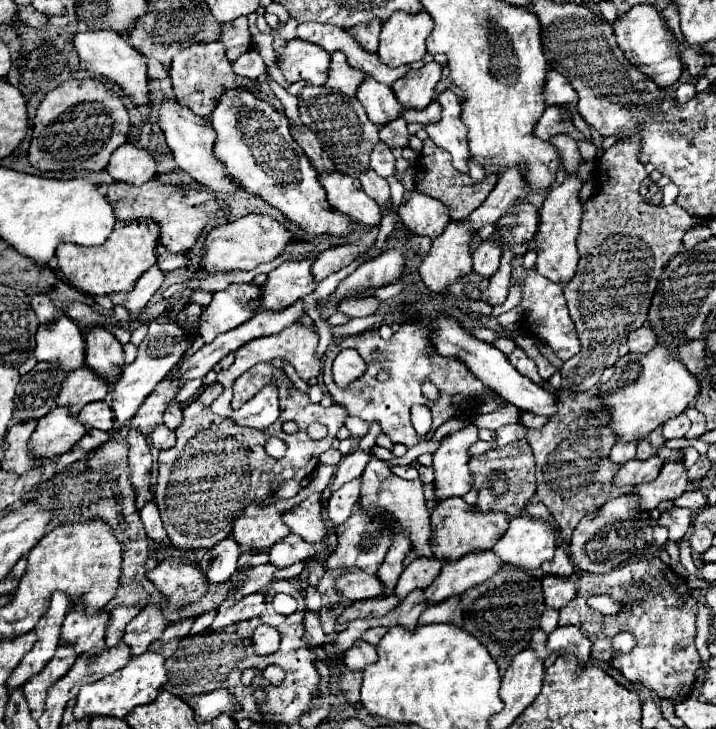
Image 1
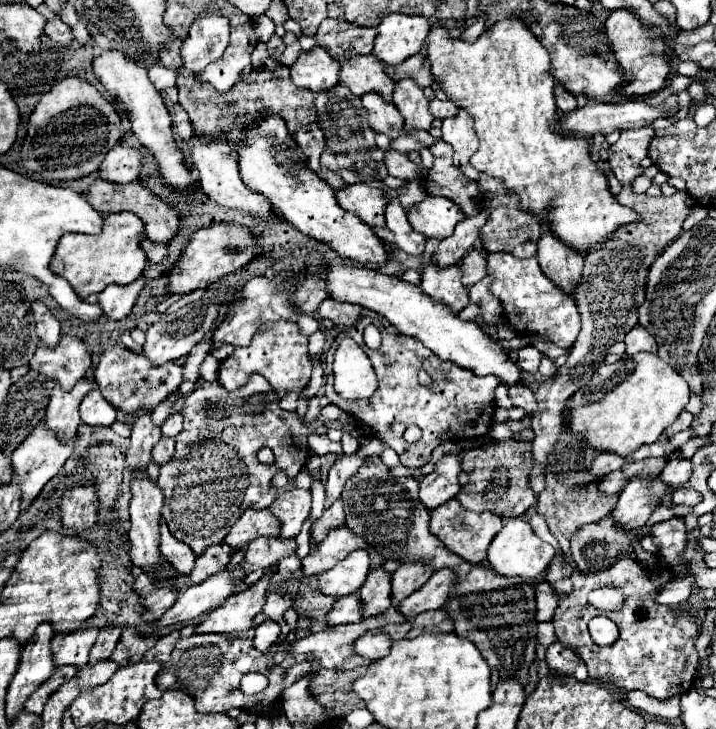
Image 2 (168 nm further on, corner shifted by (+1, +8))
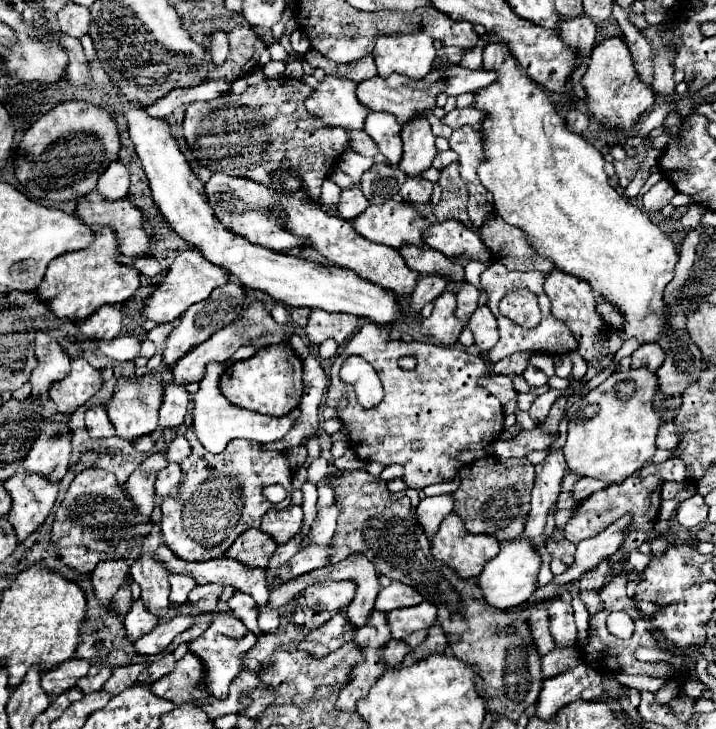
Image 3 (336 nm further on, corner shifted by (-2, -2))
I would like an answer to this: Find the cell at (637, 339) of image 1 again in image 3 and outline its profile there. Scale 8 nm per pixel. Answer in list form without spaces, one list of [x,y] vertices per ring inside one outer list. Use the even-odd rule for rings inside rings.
[[[649,343],[649,345],[641,345],[631,357],[633,357],[633,363],[631,363],[633,369],[647,367],[649,371],[655,373],[665,361],[665,351],[657,343]]]

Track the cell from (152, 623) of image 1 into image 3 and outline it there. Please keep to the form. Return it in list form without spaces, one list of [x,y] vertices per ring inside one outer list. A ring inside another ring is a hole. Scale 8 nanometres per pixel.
[[[143,663],[139,665],[129,665],[129,667],[117,667],[117,671],[113,671],[111,679],[103,685],[103,689],[111,695],[119,695],[121,691],[125,691],[127,687],[131,687],[137,681],[137,675],[145,669]]]

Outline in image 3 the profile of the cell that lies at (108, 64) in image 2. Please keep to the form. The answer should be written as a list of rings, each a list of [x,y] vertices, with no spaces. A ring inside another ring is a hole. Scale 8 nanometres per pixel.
[[[129,103],[129,107],[125,109],[125,117],[129,123],[131,141],[135,143],[137,155],[147,173],[155,205],[159,207],[171,229],[179,237],[183,237],[191,247],[199,249],[207,261],[237,277],[247,289],[263,291],[271,299],[289,307],[319,307],[335,313],[351,313],[357,317],[369,317],[379,325],[399,321],[401,311],[391,291],[385,291],[383,287],[361,279],[357,273],[343,267],[319,265],[287,253],[277,253],[253,245],[247,239],[233,235],[231,231],[225,231],[225,227],[217,223],[217,217],[209,207],[205,185],[193,175],[183,153],[179,151],[177,141],[171,137],[167,121],[149,117],[147,111],[137,103]]]

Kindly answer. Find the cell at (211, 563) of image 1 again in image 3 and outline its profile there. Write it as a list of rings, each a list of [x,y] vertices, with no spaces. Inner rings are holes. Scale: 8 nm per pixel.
[[[197,585],[189,595],[189,603],[195,605],[197,613],[213,613],[217,611],[221,591],[223,591],[221,585]]]

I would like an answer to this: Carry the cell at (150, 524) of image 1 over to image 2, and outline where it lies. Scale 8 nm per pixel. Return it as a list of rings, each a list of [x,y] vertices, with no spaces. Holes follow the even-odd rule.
[[[160,521],[160,553],[180,571],[180,573],[190,573],[194,567],[196,555],[190,553],[190,547],[182,541],[178,541],[170,531],[164,521]]]

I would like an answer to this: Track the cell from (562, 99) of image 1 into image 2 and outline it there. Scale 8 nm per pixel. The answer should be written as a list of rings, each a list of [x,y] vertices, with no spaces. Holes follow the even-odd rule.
[[[556,83],[556,89],[554,89],[554,95],[556,95],[556,107],[560,111],[570,111],[570,109],[576,109],[576,97],[572,93],[568,93],[560,83]]]

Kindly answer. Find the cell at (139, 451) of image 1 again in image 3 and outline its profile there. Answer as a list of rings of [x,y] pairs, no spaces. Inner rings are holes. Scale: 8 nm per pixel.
[[[155,523],[153,533],[145,539],[143,555],[131,565],[131,577],[141,587],[141,601],[145,607],[165,619],[169,613],[169,571],[153,559],[153,551],[161,545],[161,527]]]

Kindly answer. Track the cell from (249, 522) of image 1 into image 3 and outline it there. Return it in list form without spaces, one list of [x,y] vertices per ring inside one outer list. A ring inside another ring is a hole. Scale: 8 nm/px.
[[[247,529],[237,537],[237,541],[227,549],[225,555],[231,559],[237,559],[247,567],[265,569],[275,549],[277,549],[277,543],[269,539],[269,535],[265,535],[259,529]]]

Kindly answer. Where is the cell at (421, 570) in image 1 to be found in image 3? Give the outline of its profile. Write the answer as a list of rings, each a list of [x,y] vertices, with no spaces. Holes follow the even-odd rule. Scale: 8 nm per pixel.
[[[393,581],[389,587],[381,589],[375,601],[375,611],[383,611],[389,613],[393,609],[401,609],[401,607],[413,607],[417,603],[421,603],[423,597],[409,585]]]

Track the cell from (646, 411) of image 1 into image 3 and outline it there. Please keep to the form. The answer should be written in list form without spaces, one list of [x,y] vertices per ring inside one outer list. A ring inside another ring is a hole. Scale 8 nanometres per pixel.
[[[645,367],[643,369],[627,369],[627,371],[615,371],[597,389],[593,389],[581,401],[573,403],[567,411],[569,431],[567,431],[567,443],[563,447],[567,467],[577,477],[601,479],[607,485],[623,483],[629,475],[637,473],[643,467],[643,463],[655,453],[657,427],[661,425],[661,419],[653,409],[653,395],[657,389],[659,387],[657,387],[657,375],[655,373],[645,371]]]

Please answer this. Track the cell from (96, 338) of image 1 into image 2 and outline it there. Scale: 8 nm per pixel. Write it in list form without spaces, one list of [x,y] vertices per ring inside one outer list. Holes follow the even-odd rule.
[[[108,345],[102,347],[98,365],[94,369],[94,379],[98,389],[104,393],[108,403],[122,409],[124,413],[142,413],[156,407],[168,393],[178,389],[184,381],[184,365],[176,361],[166,361],[162,365],[150,365],[146,357],[122,347],[122,345]]]

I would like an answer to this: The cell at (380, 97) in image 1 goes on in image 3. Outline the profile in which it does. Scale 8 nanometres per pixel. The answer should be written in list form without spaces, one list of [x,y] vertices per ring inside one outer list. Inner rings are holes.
[[[369,113],[365,121],[365,133],[375,141],[379,147],[379,153],[385,155],[389,165],[399,165],[401,155],[403,155],[403,145],[401,145],[401,125],[393,115],[389,113]]]

